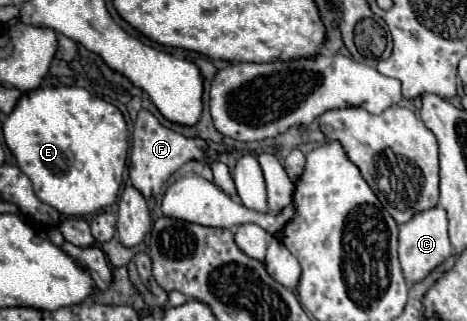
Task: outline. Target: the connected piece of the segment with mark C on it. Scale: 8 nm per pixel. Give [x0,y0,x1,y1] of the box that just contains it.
[399,207,451,281]

